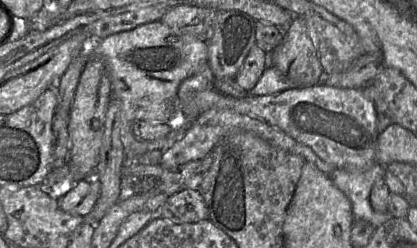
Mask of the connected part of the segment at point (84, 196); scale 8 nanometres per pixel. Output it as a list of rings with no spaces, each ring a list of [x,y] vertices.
[[[95,178],[84,179],[57,199],[59,208],[67,213],[88,217],[100,196],[101,187]]]

